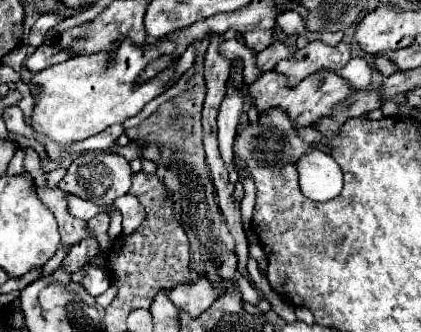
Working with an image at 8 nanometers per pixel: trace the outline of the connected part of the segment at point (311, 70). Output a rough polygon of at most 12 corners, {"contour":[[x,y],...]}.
{"contour":[[309,42],[277,62],[289,86],[321,70],[337,72],[349,60],[345,42]]}

